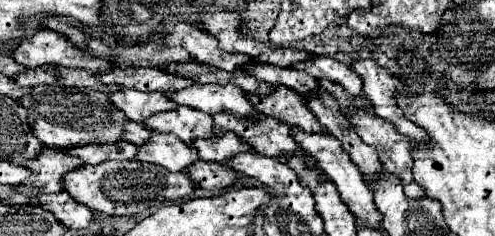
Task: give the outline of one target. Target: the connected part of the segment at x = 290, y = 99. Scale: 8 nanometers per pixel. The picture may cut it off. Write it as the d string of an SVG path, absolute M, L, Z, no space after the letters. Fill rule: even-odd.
M275 87L275 95L263 95L263 99L259 99L257 95L247 95L247 99L259 113L271 115L279 123L299 127L305 133L325 133L321 123L307 107L307 101L289 87Z

